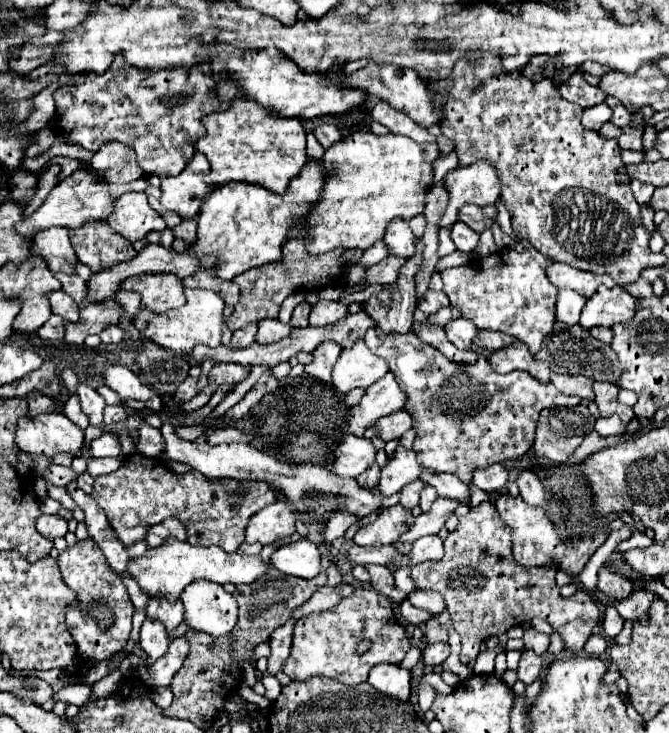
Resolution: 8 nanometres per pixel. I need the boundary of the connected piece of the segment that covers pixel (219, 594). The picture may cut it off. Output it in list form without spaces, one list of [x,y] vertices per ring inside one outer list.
[[[198,580],[182,592],[184,624],[210,636],[228,634],[238,620],[238,606],[220,584]]]

